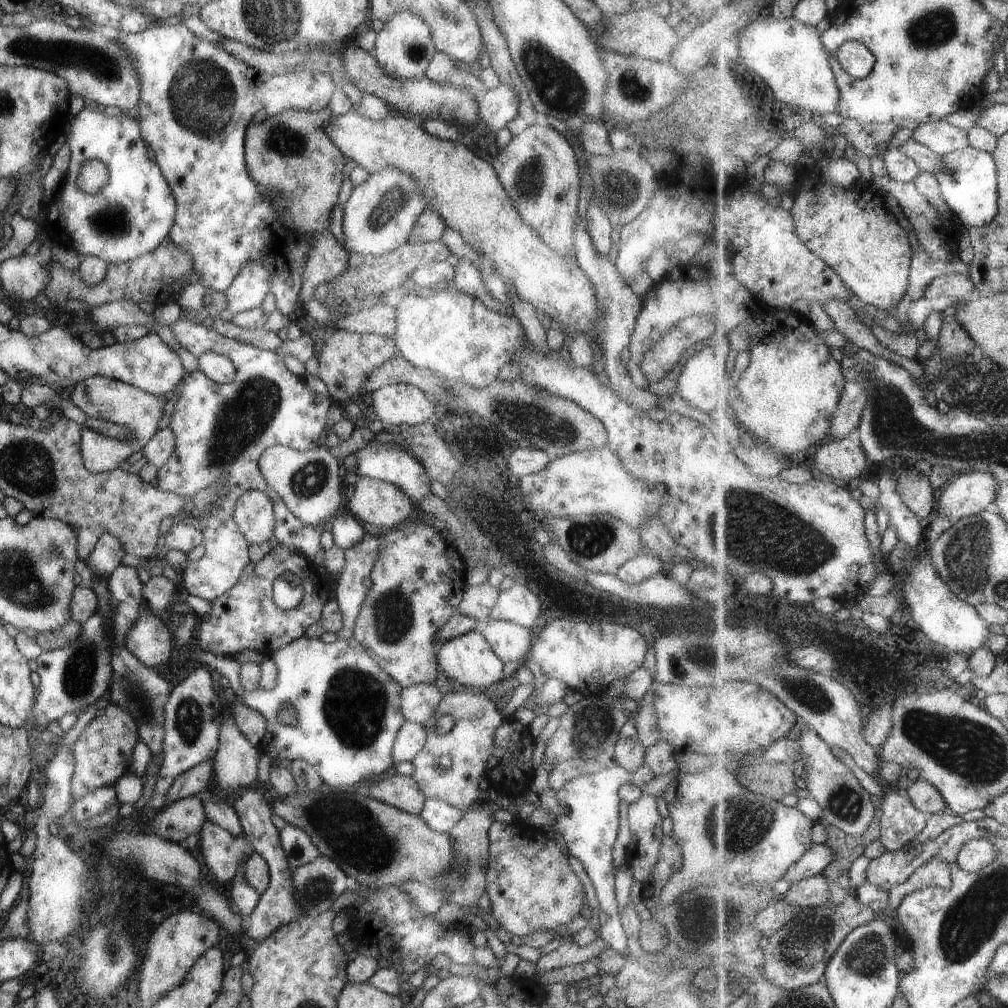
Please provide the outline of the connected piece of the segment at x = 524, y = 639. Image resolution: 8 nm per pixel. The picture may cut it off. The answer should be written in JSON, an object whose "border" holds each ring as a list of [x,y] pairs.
{"border":[[[488,619],[480,631],[482,639],[503,663],[508,660],[522,663],[529,654],[531,631],[527,627],[514,622]]]}

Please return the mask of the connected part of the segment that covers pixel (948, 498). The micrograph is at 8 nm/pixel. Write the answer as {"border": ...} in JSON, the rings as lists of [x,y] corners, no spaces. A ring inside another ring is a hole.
{"border":[[[974,470],[958,474],[940,493],[939,512],[944,512],[951,523],[994,508],[998,499],[1000,480],[990,472]]]}

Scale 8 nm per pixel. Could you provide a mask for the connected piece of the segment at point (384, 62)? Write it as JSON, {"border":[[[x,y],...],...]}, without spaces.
{"border":[[[395,11],[376,33],[370,53],[387,76],[407,80],[424,74],[434,52],[425,21],[411,11]]]}

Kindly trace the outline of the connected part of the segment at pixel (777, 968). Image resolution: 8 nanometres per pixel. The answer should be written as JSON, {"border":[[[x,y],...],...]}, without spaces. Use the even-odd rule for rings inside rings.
{"border":[[[852,896],[836,906],[827,904],[805,908],[769,939],[766,958],[756,965],[762,967],[761,974],[765,979],[789,990],[815,984],[824,978],[827,963],[845,938],[857,927],[873,922],[876,914],[869,905],[863,904],[858,898],[854,900]]]}

